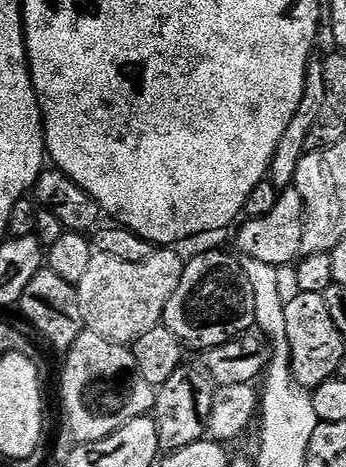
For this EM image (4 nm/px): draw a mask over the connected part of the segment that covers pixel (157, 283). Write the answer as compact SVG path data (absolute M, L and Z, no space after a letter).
M159 247L144 262L124 262L120 258L112 258L112 254L95 251L92 263L89 264L84 278L77 284L80 298L80 314L85 331L100 334L100 338L108 338L117 344L133 345L140 334L148 334L156 325L162 323L162 315L168 306L168 298L176 294L176 286L180 286L183 257L178 257L173 247Z

